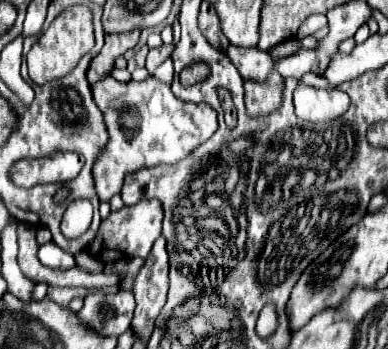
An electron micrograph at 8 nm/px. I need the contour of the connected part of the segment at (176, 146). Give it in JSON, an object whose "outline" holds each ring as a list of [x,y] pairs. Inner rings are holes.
{"outline":[[[153,76],[143,82],[131,80],[127,84],[105,78],[93,84],[93,98],[109,130],[109,142],[93,164],[93,182],[101,202],[109,202],[111,196],[121,192],[127,174],[157,164],[175,164],[217,130],[217,114],[211,106],[175,98],[171,88]]]}

